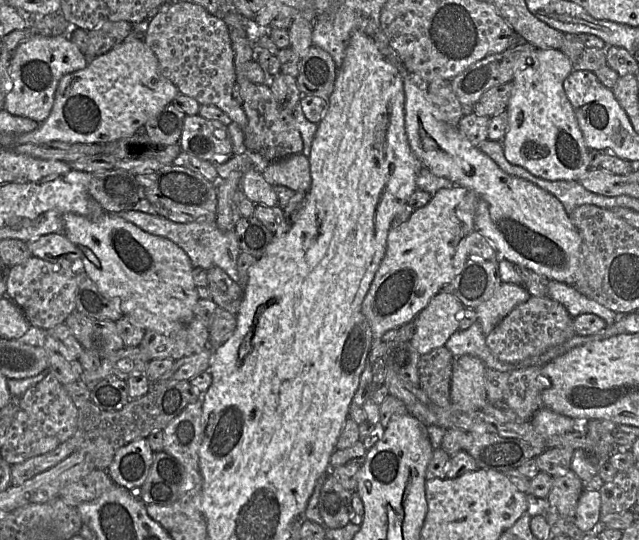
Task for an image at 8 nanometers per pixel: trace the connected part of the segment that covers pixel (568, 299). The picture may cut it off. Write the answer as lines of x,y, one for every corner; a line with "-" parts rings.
550,280
548,296
564,305
573,318
583,313
593,313
603,318
607,326
614,324
618,319
618,313
563,282

